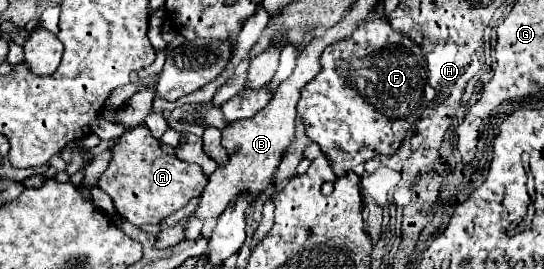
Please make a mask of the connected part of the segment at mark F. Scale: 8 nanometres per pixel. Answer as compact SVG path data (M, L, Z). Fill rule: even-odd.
M386 17L364 21L350 37L328 45L320 57L322 71L302 89L298 101L298 119L306 127L306 135L314 141L328 159L336 177L344 177L352 167L370 161L376 155L392 157L400 151L410 121L418 121L426 105L436 97L428 83L424 53L408 35L390 27Z

